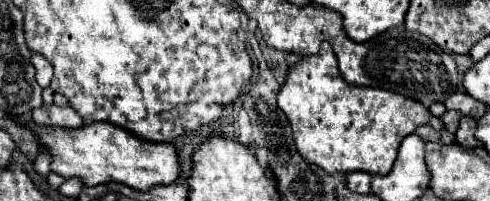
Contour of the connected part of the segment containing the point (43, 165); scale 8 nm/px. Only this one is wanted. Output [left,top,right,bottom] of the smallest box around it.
[34,149,52,175]

